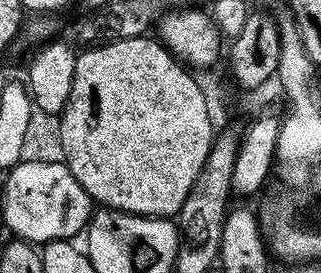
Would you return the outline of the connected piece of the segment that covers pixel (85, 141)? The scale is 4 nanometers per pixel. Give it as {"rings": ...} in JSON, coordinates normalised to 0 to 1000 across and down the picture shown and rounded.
{"rings":[[[477,132],[467,136],[393,136],[380,150],[380,165],[368,150],[355,150],[346,165],[318,165],[321,158],[296,161],[290,172],[271,176],[265,187],[271,194],[246,190],[240,198],[231,231],[231,286],[224,289],[224,333],[218,337],[218,359],[206,381],[202,399],[193,403],[187,418],[193,447],[193,509],[196,509],[196,568],[202,575],[202,597],[212,615],[221,619],[224,641],[246,659],[252,685],[274,707],[293,744],[308,755],[327,758],[333,766],[371,766],[389,780],[417,780],[430,795],[514,795],[520,802],[539,799],[545,788],[558,784],[564,773],[567,747],[579,729],[586,729],[589,703],[598,700],[598,685],[611,670],[611,656],[623,641],[623,626],[636,612],[636,597],[648,582],[654,564],[654,546],[667,531],[667,509],[673,498],[673,476],[660,436],[648,421],[648,377],[636,377],[636,333],[623,308],[620,286],[604,286],[607,271],[595,264],[589,249],[570,227],[558,223],[514,165],[505,161],[502,147],[483,143]]]}

